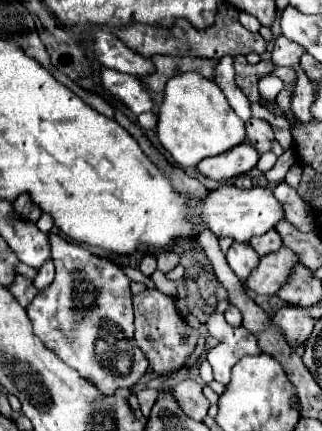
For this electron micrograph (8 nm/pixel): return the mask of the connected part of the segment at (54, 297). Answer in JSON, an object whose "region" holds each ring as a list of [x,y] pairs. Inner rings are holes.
{"region":[[[47,233],[51,245],[51,257],[55,263],[55,279],[51,285],[41,289],[27,307],[27,315],[33,323],[33,333],[51,349],[61,361],[73,367],[85,381],[93,383],[103,395],[115,393],[119,387],[131,387],[147,371],[149,363],[143,351],[133,339],[133,307],[129,277],[109,259],[91,255],[83,245],[65,241],[55,233]]]}

